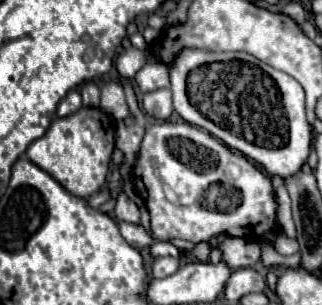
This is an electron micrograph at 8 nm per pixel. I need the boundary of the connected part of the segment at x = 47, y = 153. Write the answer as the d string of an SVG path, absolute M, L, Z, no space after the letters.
M80 108L72 116L56 118L50 124L48 132L40 140L34 140L28 146L26 156L38 168L48 172L56 182L60 182L70 194L74 194L78 198L88 198L94 192L98 192L102 188L102 184L106 182L106 174L108 174L108 168L110 168L110 158L112 158L112 152L114 152L114 134L116 134L116 122L108 114L104 114L98 108Z

